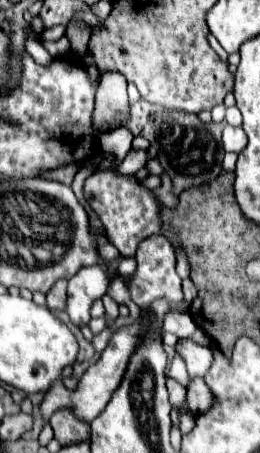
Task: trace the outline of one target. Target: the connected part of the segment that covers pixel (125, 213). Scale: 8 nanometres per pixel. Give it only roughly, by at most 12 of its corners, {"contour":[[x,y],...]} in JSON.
{"contour":[[114,169],[86,179],[84,195],[108,241],[132,247],[162,233],[160,201]]}

